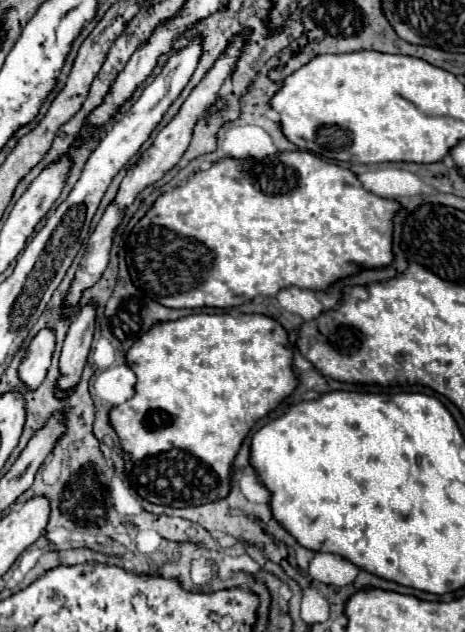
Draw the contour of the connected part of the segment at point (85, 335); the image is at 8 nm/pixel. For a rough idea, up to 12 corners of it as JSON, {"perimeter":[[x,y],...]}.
{"perimeter":[[87,302],[69,326],[57,394],[71,390],[87,364],[97,306]]}

